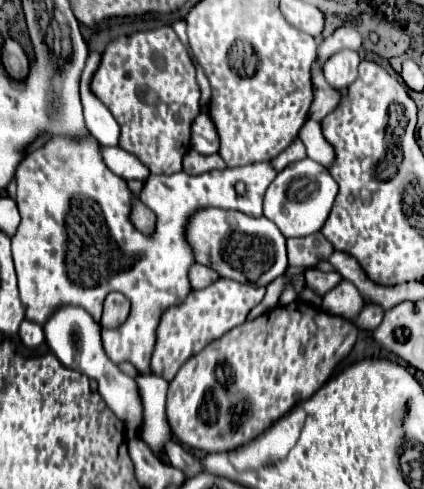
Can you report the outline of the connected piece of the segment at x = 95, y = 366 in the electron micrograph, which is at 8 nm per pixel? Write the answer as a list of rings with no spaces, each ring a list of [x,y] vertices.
[[[66,306],[66,308],[56,310],[56,314],[52,314],[52,318],[48,318],[48,322],[44,324],[44,338],[46,338],[46,344],[50,346],[50,350],[56,354],[56,358],[64,366],[78,370],[78,372],[86,374],[88,378],[98,380],[98,384],[100,384],[98,392],[100,392],[102,400],[124,422],[126,428],[136,430],[140,426],[142,406],[140,406],[136,382],[130,376],[122,374],[114,362],[110,362],[110,358],[106,356],[104,348],[102,348],[100,324],[94,322],[92,316],[84,308]]]

